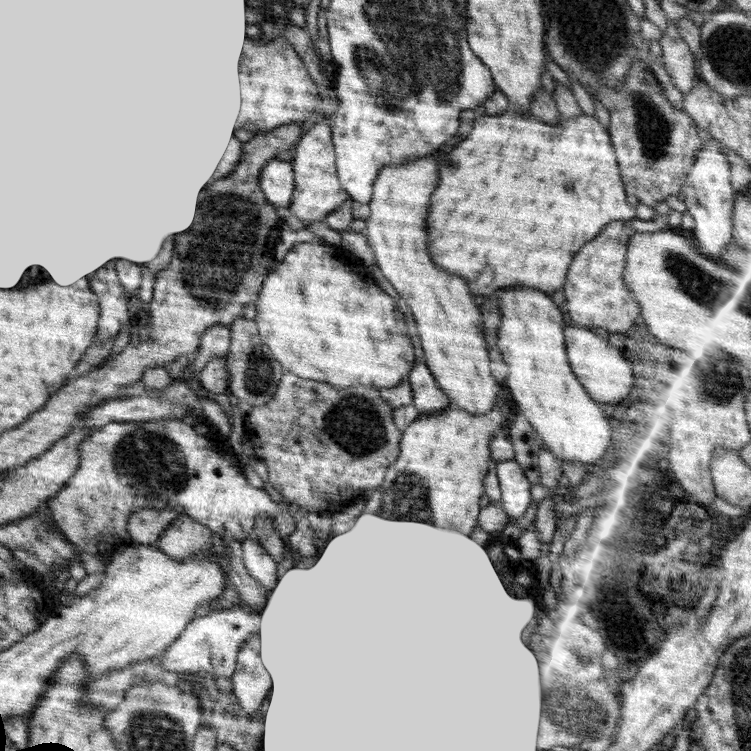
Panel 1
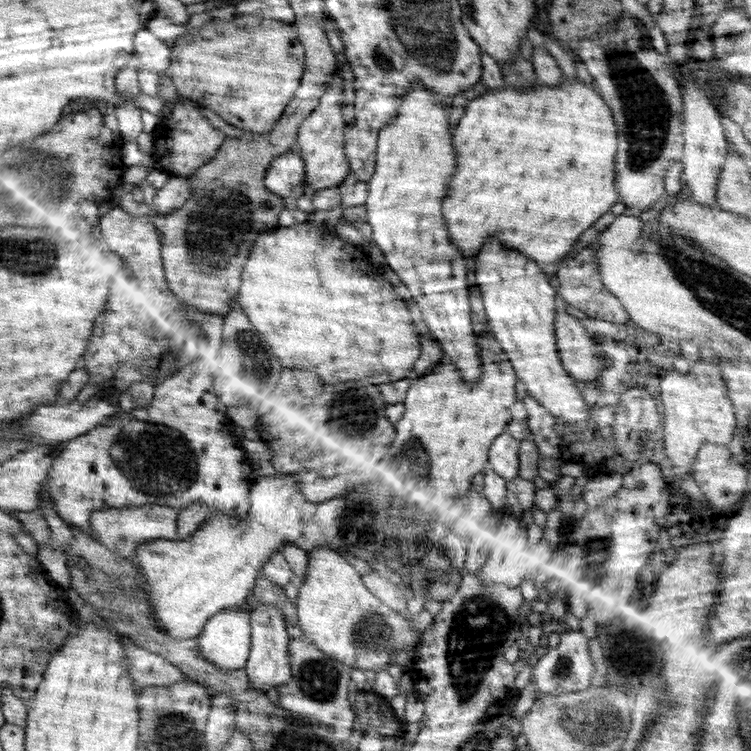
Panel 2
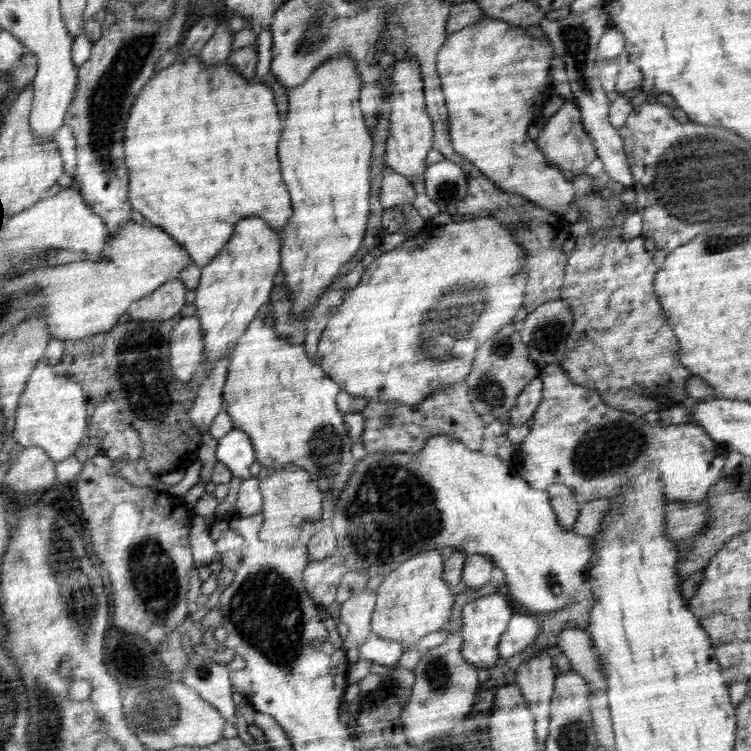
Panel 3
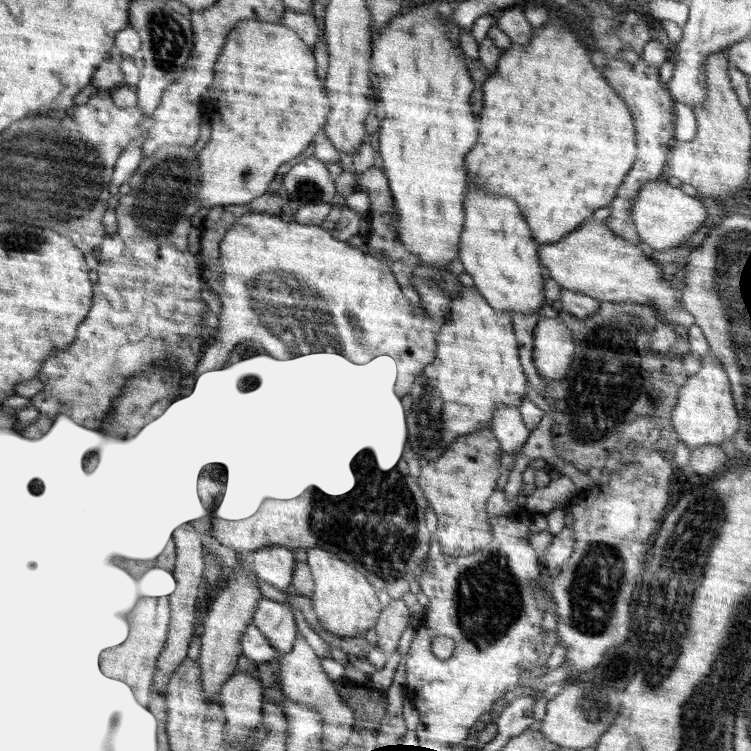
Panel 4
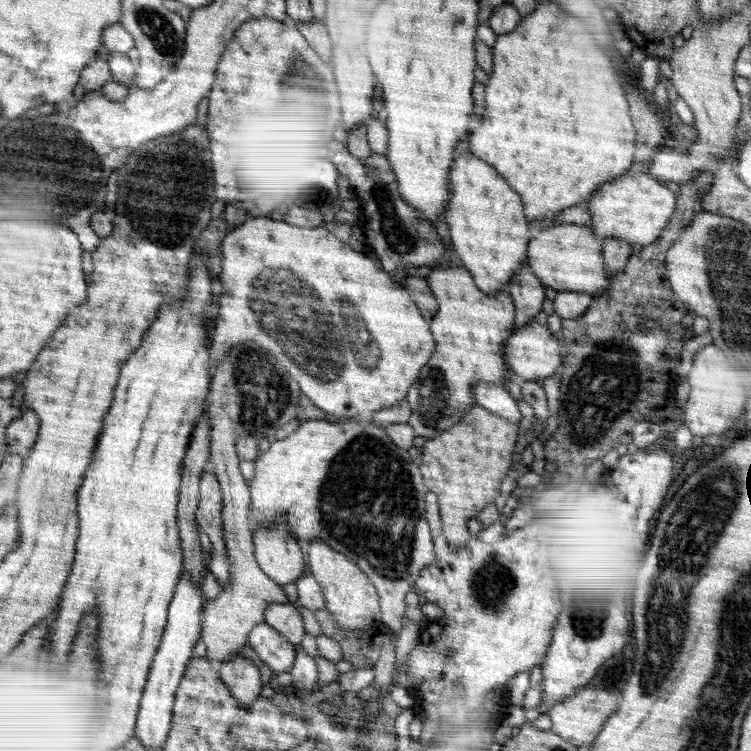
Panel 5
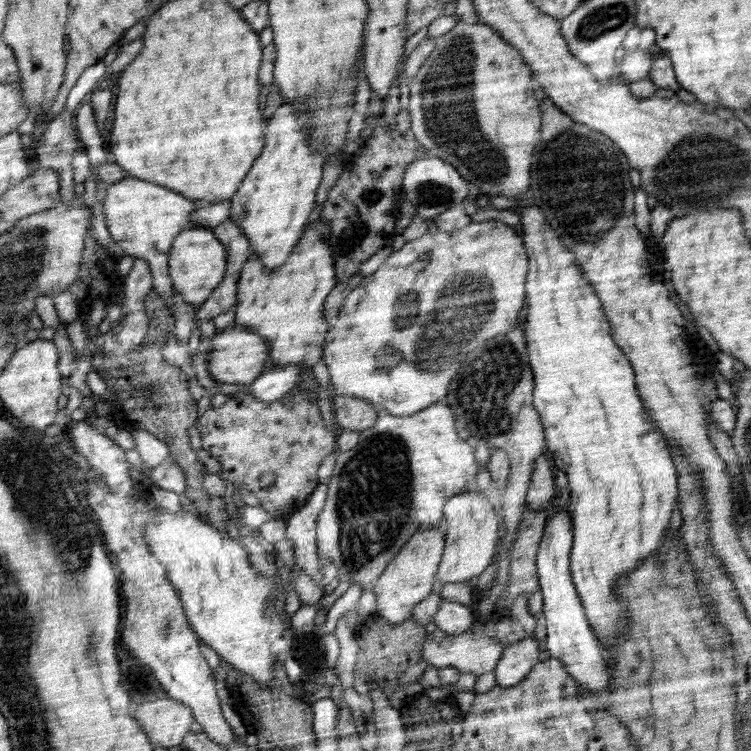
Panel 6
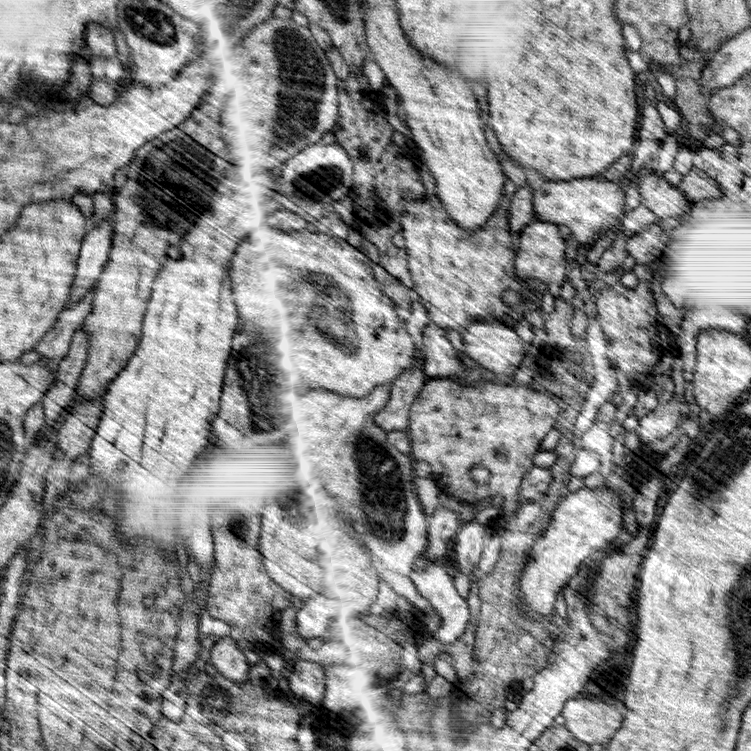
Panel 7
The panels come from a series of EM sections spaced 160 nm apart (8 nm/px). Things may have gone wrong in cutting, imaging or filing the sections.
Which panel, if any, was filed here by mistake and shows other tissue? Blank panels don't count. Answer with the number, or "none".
none

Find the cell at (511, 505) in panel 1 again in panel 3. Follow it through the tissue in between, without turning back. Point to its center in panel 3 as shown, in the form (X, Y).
(235, 451)

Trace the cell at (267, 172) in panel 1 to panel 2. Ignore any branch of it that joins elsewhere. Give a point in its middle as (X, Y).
(286, 176)

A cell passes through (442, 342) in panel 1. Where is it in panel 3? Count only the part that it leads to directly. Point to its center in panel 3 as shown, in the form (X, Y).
(324, 152)

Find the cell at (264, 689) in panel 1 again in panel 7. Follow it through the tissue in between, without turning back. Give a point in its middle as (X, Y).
(315, 613)

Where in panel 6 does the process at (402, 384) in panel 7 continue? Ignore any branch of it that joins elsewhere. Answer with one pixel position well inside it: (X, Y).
(349, 413)

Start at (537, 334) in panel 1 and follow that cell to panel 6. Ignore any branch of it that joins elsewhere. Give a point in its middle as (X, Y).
(271, 205)

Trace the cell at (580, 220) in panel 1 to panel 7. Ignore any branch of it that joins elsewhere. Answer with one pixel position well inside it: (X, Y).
(562, 97)

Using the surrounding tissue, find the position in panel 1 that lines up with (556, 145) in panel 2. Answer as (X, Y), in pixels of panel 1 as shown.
(559, 158)

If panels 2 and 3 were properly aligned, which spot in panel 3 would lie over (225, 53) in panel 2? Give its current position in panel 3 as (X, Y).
(518, 58)

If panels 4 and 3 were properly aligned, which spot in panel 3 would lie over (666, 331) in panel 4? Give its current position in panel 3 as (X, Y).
(84, 331)

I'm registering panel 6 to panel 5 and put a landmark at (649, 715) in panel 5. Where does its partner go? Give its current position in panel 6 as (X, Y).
(101, 715)

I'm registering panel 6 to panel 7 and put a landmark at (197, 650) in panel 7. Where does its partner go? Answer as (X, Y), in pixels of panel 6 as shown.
(555, 643)

